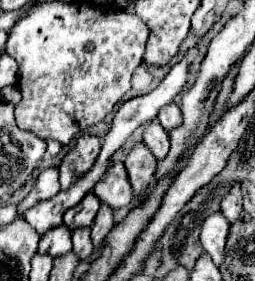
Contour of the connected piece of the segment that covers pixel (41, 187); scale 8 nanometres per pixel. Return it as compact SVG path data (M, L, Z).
M58 167L44 169L44 171L38 175L38 179L36 179L34 189L32 189L32 191L28 193L28 197L18 205L18 217L22 217L22 213L24 213L26 209L30 209L34 203L44 201L44 199L50 199L50 197L54 197L58 191L60 191Z

